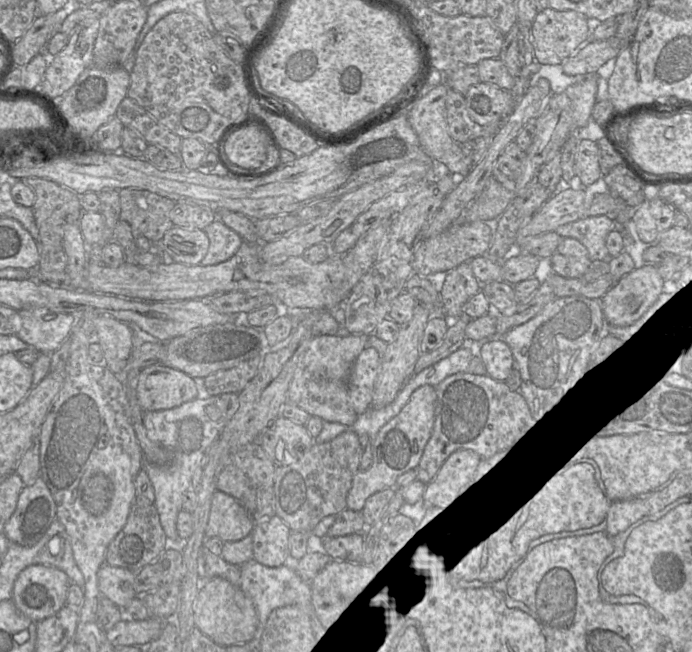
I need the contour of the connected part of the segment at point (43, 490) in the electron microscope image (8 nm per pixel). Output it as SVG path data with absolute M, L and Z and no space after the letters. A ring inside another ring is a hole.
M38 477L32 485L24 486L13 515L3 523L3 533L12 543L34 546L46 533L56 517L56 503L45 482Z

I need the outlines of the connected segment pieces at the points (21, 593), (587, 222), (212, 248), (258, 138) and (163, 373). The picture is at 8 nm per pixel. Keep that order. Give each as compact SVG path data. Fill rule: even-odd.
M30 565L15 580L12 600L25 616L39 622L67 604L70 583L66 573L56 567Z
M599 215L584 217L558 227L555 232L562 238L570 237L582 243L588 251L591 261L601 260L609 263L606 248L607 235L619 228L612 216Z
M216 218L204 229L209 238L209 248L200 265L219 264L230 259L241 246L242 237Z
M257 126L243 127L229 135L223 157L233 169L259 169L267 158L267 143L267 137Z
M158 363L141 370L136 393L143 411L161 411L196 399L197 387L193 377Z

